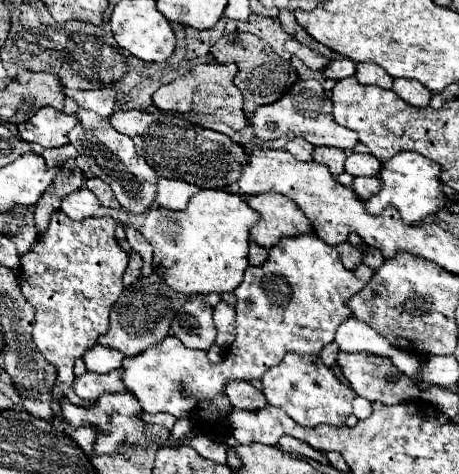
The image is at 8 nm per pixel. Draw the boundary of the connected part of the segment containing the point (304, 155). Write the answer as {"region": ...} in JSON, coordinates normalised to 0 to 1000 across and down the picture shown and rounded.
{"region":[[[638,289],[638,293],[630,293],[630,302],[621,306],[621,314],[625,314],[638,331],[647,331],[651,340],[678,340],[678,335],[682,335],[682,331],[678,331],[678,323],[682,323],[682,306],[669,302],[669,297],[656,293],[656,289]]]}

